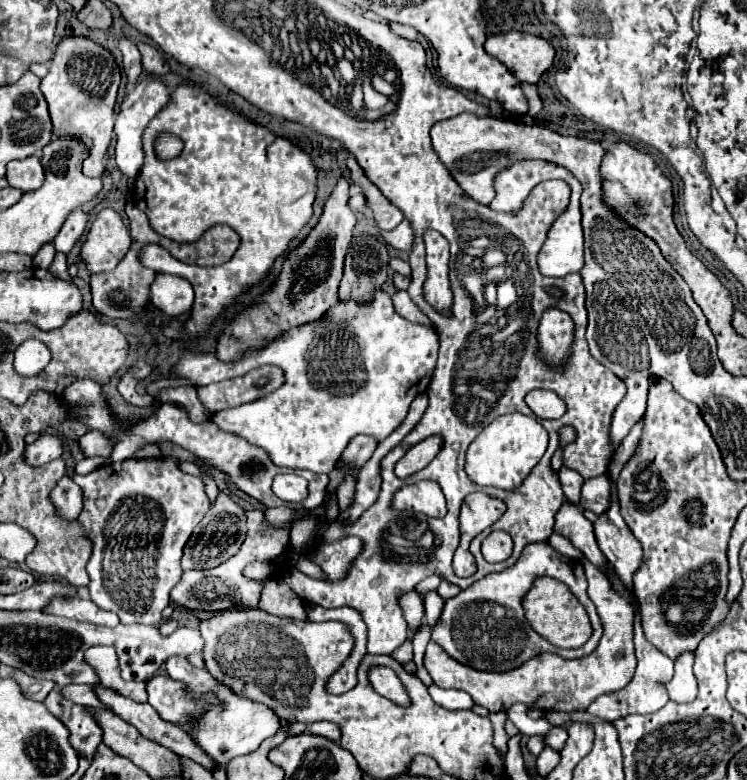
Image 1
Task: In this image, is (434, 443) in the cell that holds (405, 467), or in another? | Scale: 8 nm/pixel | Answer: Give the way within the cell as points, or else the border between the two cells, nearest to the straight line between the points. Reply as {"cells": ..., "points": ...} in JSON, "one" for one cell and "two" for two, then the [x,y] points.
{"cells":"one","points":[[416,451]]}

